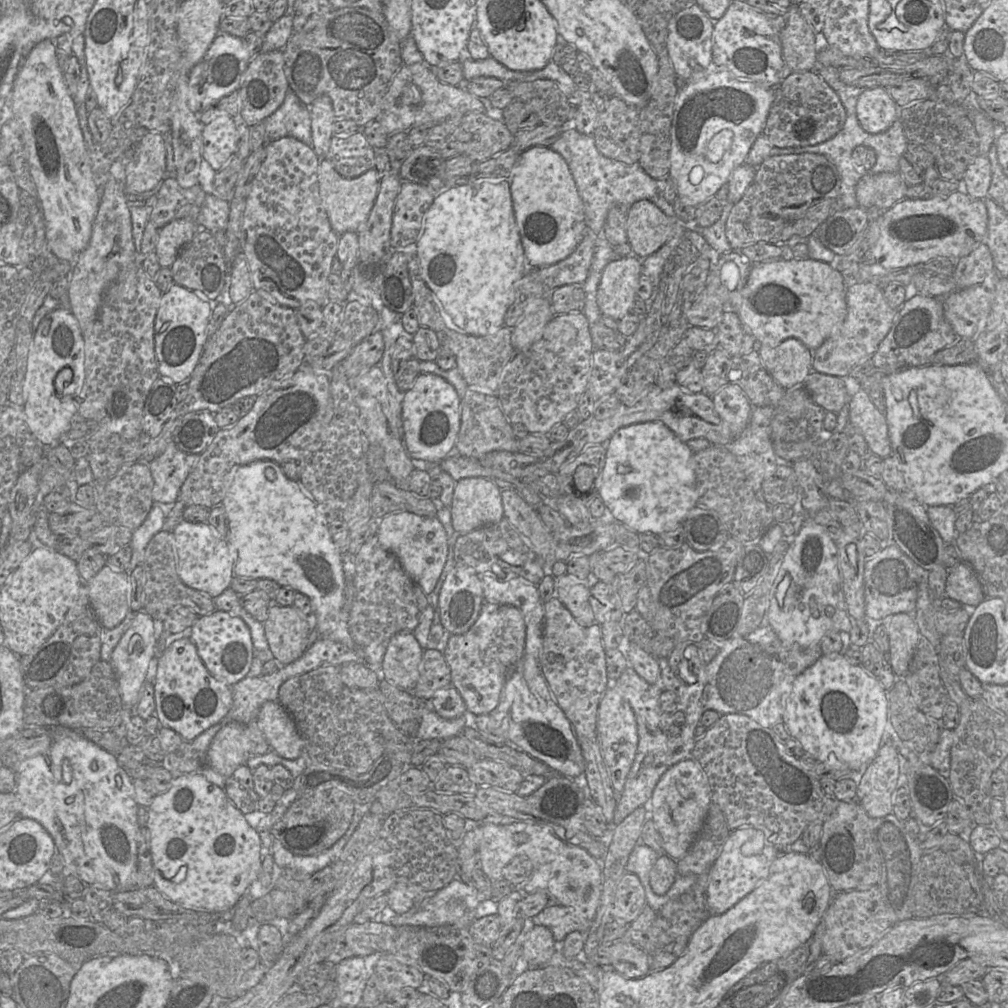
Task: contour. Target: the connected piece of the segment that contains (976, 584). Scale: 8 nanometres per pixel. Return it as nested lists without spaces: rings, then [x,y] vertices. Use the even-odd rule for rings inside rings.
[[[962,561],[947,569],[946,597],[970,609],[983,601],[986,596],[975,571],[968,563]]]

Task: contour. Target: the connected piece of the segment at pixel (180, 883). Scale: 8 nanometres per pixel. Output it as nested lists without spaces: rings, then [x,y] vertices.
[[[200,773],[173,778],[171,787],[154,796],[148,807],[150,853],[153,864],[153,887],[180,906],[219,913],[234,908],[249,886],[258,880],[262,863],[262,843],[244,814],[235,807],[224,789],[209,782]]]

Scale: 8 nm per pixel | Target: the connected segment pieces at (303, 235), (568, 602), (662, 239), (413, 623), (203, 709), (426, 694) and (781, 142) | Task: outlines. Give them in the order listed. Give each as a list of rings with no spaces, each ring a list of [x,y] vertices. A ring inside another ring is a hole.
[[[282,137],[277,140],[268,141],[265,145],[265,149],[266,157],[252,182],[251,190],[247,197],[246,207],[242,218],[241,230],[241,251],[247,258],[254,291],[265,296],[272,302],[293,309],[298,309],[306,302],[315,302],[323,307],[323,305],[328,301],[328,277],[332,273],[331,266],[333,258],[335,257],[335,255],[337,255],[339,235],[336,234],[332,229],[320,197],[318,184],[318,168],[321,158],[317,156],[312,147],[293,137]]]
[[[568,574],[557,577],[555,597],[569,610],[581,626],[588,627],[596,624],[586,580],[580,580]]]
[[[639,200],[632,204],[627,213],[626,233],[627,241],[633,255],[643,259],[660,249],[669,239],[684,238],[689,240],[697,249],[699,256],[708,259],[712,268],[717,264],[720,256],[705,239],[698,233],[682,228],[675,217],[667,217],[654,203],[649,200]]]
[[[377,535],[367,540],[355,559],[355,599],[348,625],[353,641],[365,647],[371,643],[387,642],[398,632],[413,632],[428,606],[427,595],[405,573],[396,556],[386,550]]]
[[[190,638],[174,641],[159,655],[153,684],[156,704],[154,715],[161,727],[174,730],[189,742],[219,723],[232,706],[232,686],[211,675]]]
[[[424,649],[421,673],[413,694],[430,701],[435,692],[451,685],[451,674],[443,652],[437,649]]]
[[[815,70],[790,72],[774,88],[774,100],[762,134],[777,148],[811,146],[835,136],[845,119],[845,109],[838,95]]]

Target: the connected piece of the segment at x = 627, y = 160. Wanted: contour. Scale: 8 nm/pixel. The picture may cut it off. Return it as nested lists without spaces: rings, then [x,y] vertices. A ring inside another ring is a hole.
[[[617,96],[610,97],[606,108],[598,113],[591,136],[597,150],[603,156],[629,165],[638,163],[640,155],[638,109]]]

